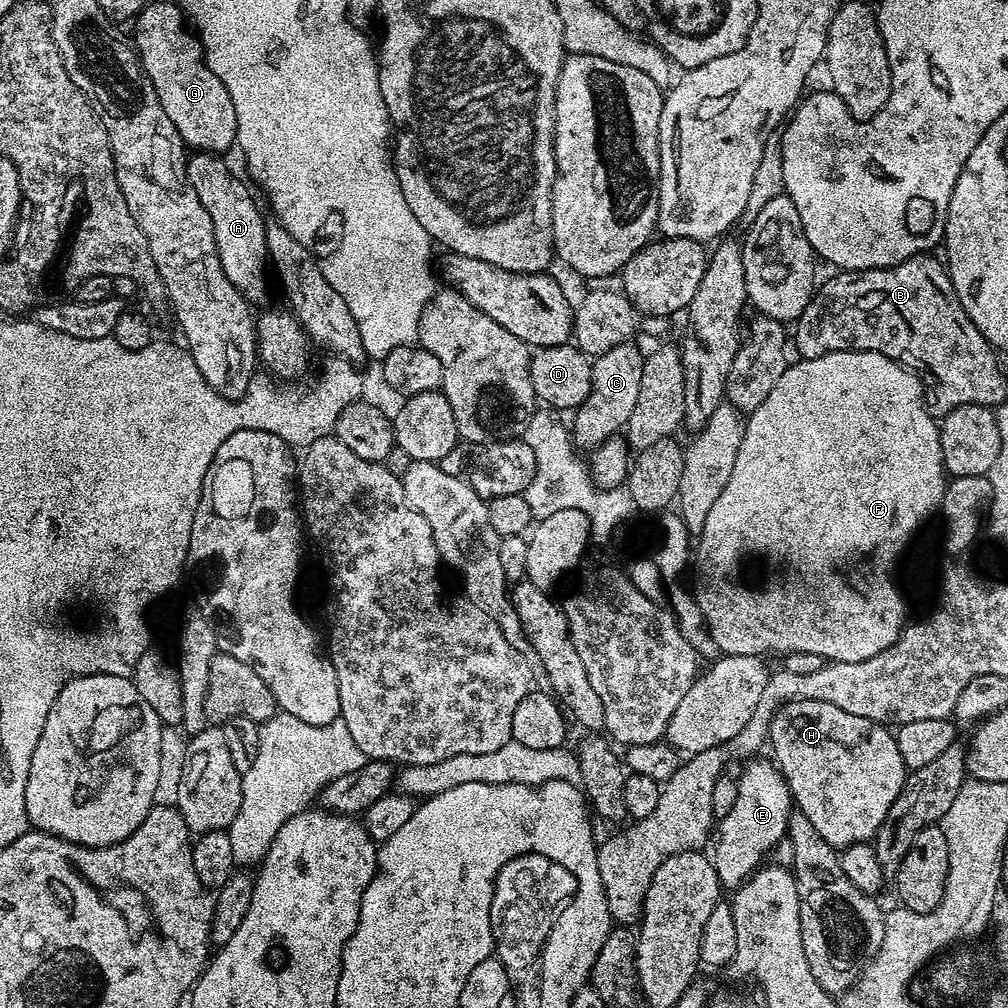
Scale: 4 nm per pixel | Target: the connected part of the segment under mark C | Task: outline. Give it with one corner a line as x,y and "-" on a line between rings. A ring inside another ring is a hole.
629,342
614,346
614,350
597,356
592,362
592,388
587,399
575,411
570,428
573,445
580,450
600,447
605,441
623,431
638,402
639,387
642,384
644,354

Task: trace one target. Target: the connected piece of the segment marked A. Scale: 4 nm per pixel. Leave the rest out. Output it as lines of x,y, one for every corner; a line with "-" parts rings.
196,152
188,157
188,177
198,202
206,206
210,222
214,222
214,242
218,246
218,262
226,270
226,278
243,294
249,305
256,306
268,296
270,261
264,226
266,217
260,213
252,192
228,169
225,157
210,152

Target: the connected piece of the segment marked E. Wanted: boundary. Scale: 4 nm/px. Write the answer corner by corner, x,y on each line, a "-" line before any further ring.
753,758
743,765
744,773
736,784
736,797
724,817
719,817
714,832
716,849
710,852
712,865
721,885
735,890
765,863
764,855
771,853
788,834
788,820
794,811
792,791
783,774
771,759

